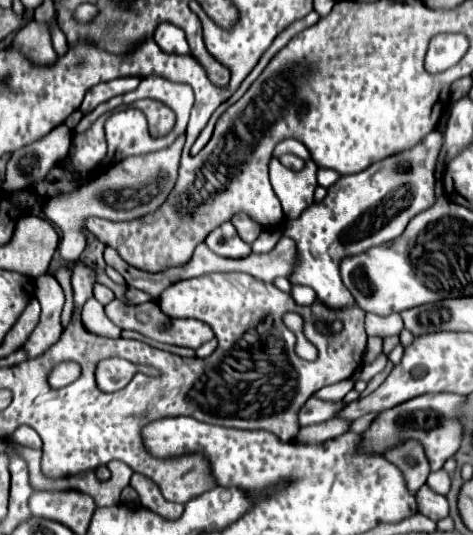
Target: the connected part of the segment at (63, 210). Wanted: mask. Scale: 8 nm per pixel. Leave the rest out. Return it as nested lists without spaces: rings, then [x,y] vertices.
[[[178,135],[176,141],[166,149],[146,153],[146,155],[126,157],[120,163],[106,169],[102,175],[82,183],[74,191],[58,193],[46,199],[46,205],[42,211],[46,219],[50,219],[56,227],[60,227],[62,235],[58,251],[61,257],[70,263],[80,258],[87,245],[86,237],[82,233],[84,231],[82,221],[88,215],[96,215],[96,217],[104,217],[112,221],[128,221],[128,219],[136,219],[158,209],[164,203],[170,189],[174,187],[182,145],[184,145],[184,135]]]

